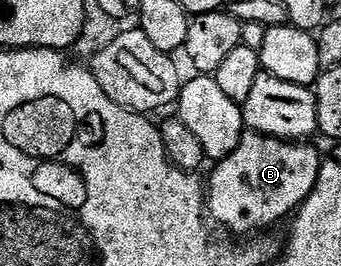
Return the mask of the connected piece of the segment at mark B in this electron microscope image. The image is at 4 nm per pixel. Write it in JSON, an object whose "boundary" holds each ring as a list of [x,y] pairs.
{"boundary":[[[247,131],[243,133],[240,143],[236,147],[236,151],[232,151],[232,155],[228,155],[222,161],[217,162],[213,166],[214,170],[210,173],[210,185],[208,181],[208,192],[205,194],[204,200],[206,202],[206,208],[208,210],[208,217],[211,222],[214,221],[218,225],[223,225],[230,233],[235,233],[235,238],[246,239],[249,233],[258,233],[261,229],[266,229],[269,225],[274,225],[277,221],[282,221],[291,216],[303,203],[308,199],[308,195],[316,187],[316,179],[320,175],[320,167],[324,160],[323,154],[318,154],[316,150],[310,146],[310,143],[303,143],[301,141],[282,141],[279,137],[269,137],[263,133],[256,133],[253,131]]]}

